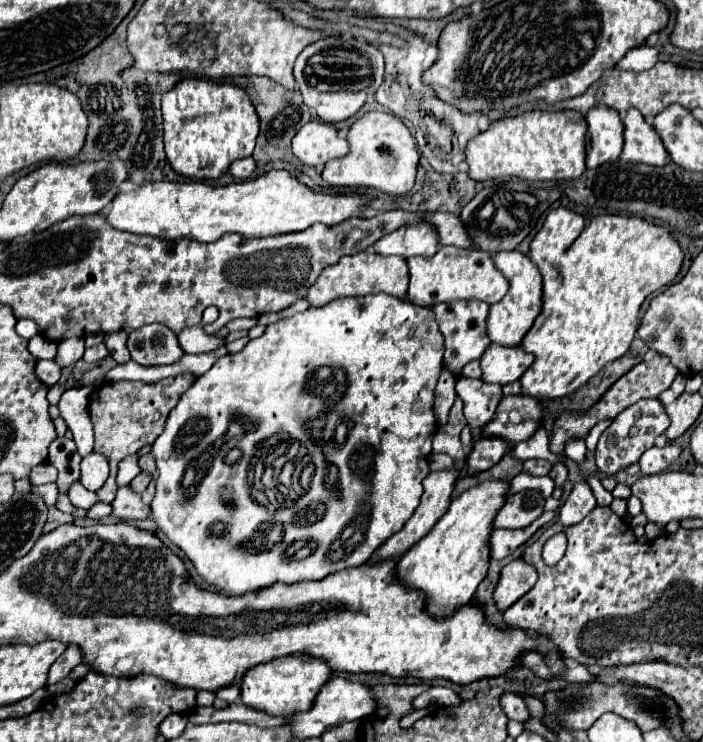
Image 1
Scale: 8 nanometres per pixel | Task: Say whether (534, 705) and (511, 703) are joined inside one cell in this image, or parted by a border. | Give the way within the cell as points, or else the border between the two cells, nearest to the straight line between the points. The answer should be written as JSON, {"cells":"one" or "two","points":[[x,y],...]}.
{"cells":"two","points":[[520,695],[520,697],[525,701],[525,704],[527,705],[527,710],[529,711],[530,717]]}

